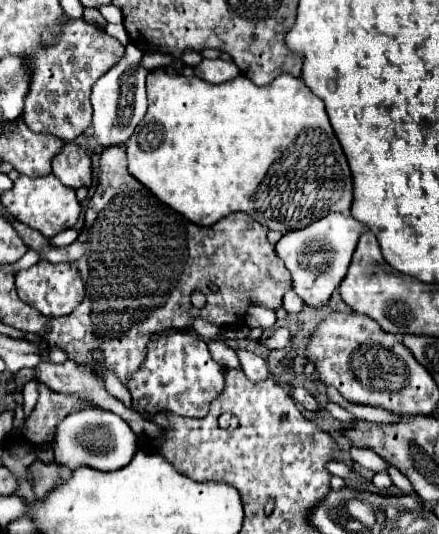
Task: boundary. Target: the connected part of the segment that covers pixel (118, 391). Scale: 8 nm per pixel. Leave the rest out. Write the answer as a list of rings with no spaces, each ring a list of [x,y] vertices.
[[[112,370],[108,371],[104,382],[107,391],[122,401],[128,409],[131,409],[131,395],[128,389],[116,378]]]

